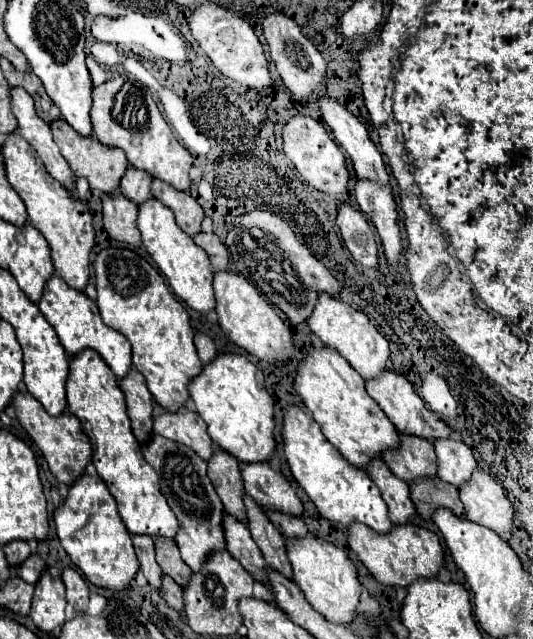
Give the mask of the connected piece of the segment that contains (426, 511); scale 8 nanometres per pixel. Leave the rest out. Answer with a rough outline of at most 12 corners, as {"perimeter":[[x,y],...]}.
{"perimeter":[[436,476],[412,480],[410,498],[424,520],[446,506],[464,514],[456,486]]}

